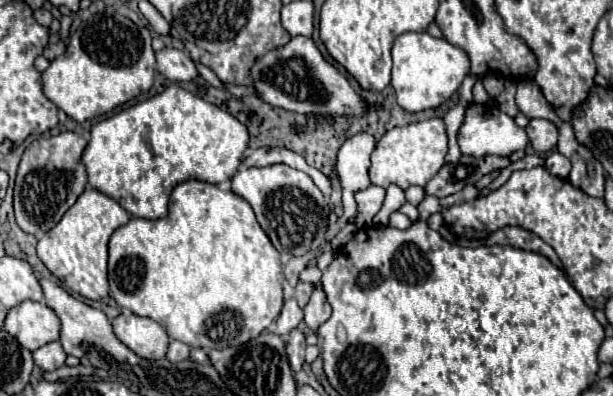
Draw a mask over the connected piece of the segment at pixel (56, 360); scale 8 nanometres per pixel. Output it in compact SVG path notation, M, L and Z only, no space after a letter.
M58 341L46 343L40 349L32 351L32 357L34 357L34 365L38 365L42 371L54 371L62 367L66 361L66 353Z

